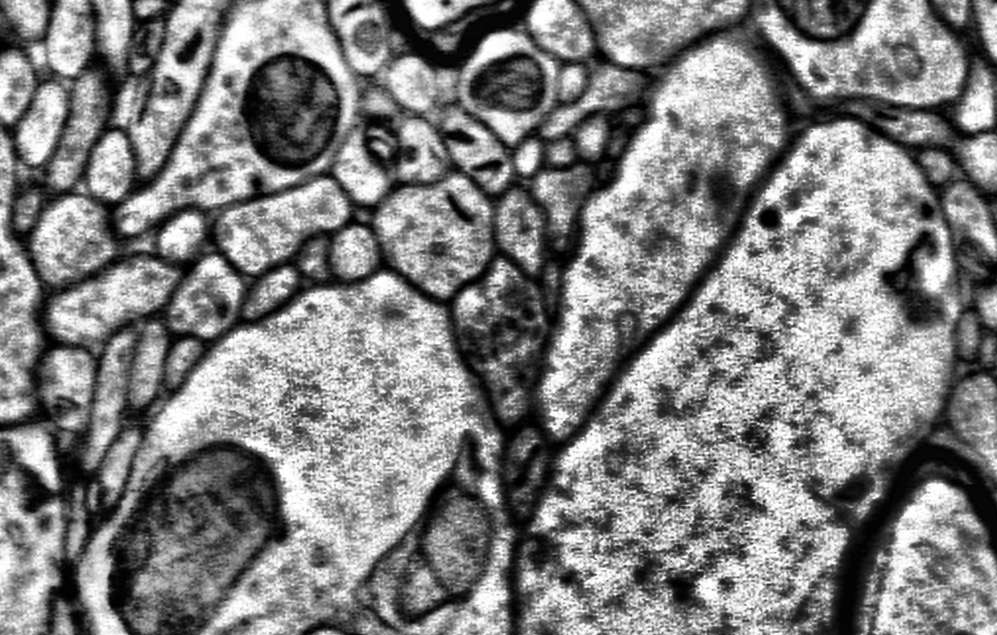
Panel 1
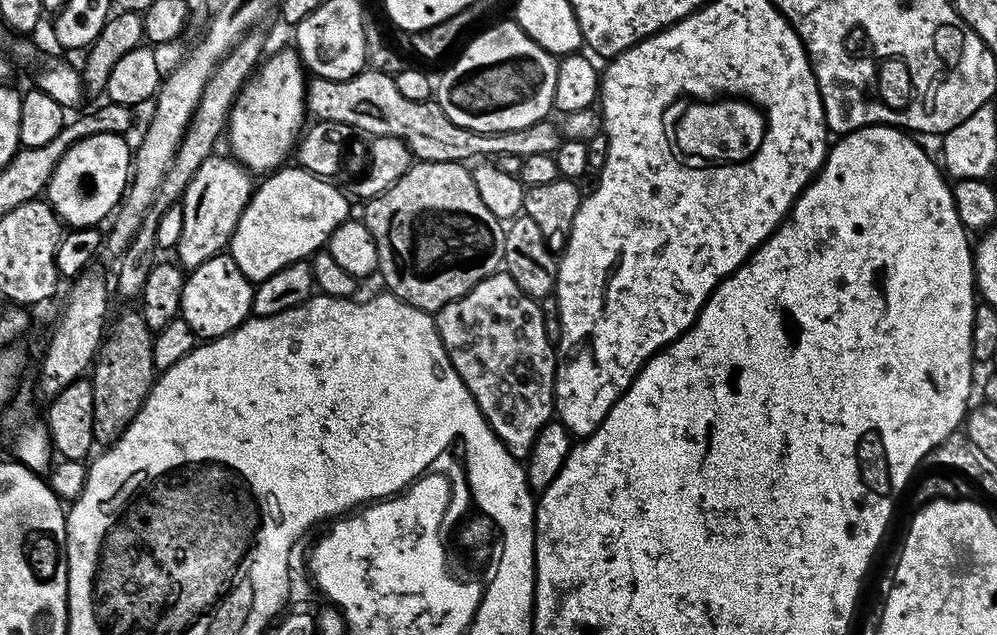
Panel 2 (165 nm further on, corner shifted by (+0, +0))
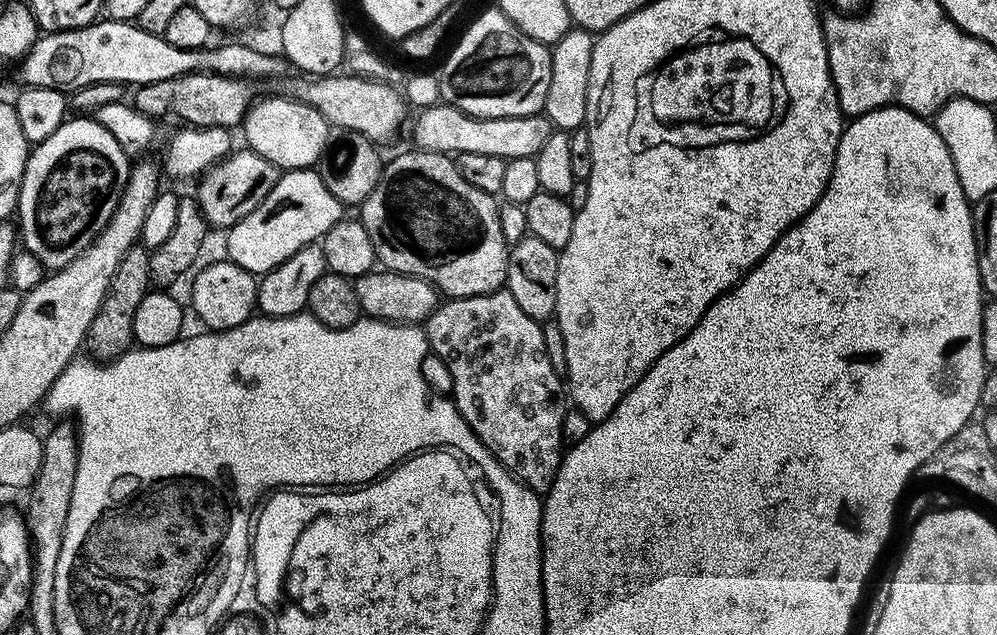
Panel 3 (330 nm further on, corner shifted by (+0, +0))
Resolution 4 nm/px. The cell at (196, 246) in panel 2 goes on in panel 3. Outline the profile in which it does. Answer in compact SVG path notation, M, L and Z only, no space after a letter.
M244 146L241 149L241 152L229 152L223 160L213 164L199 177L200 185L196 188L194 199L213 229L227 230L235 226L239 220L246 218L246 214L250 214L250 210L254 210L254 206L258 206L262 198L266 198L266 194L270 194L270 190L274 190L274 186L280 181L281 169L251 148Z

